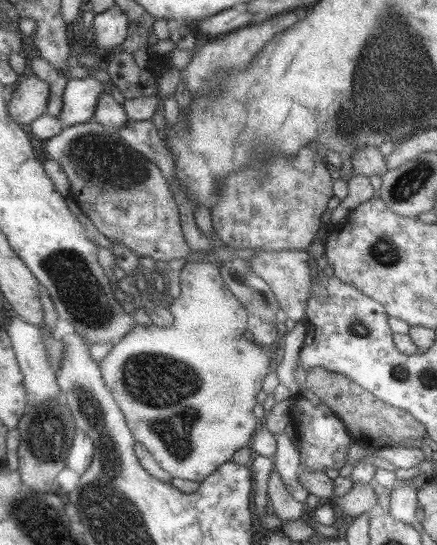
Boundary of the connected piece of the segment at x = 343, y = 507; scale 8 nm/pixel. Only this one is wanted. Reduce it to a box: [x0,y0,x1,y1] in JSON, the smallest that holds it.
[334,483,377,518]

